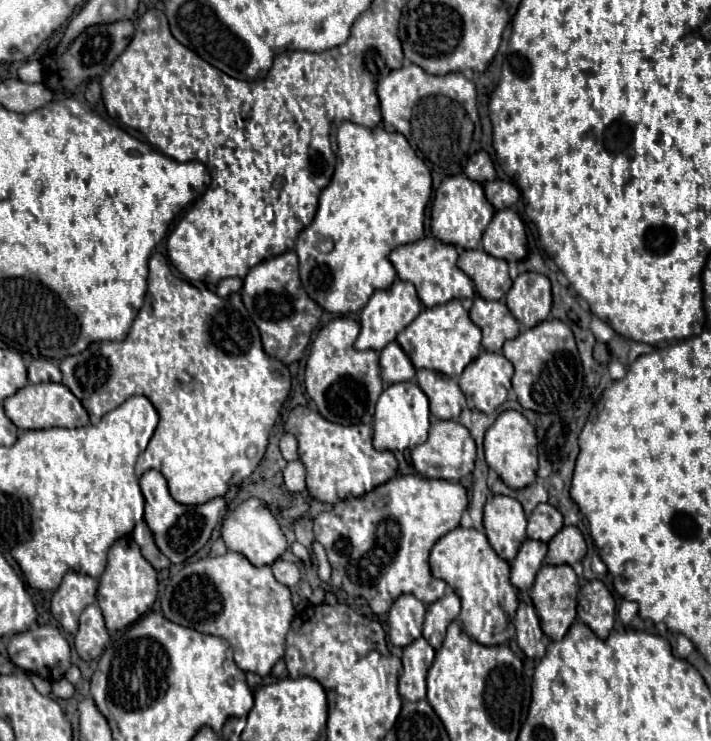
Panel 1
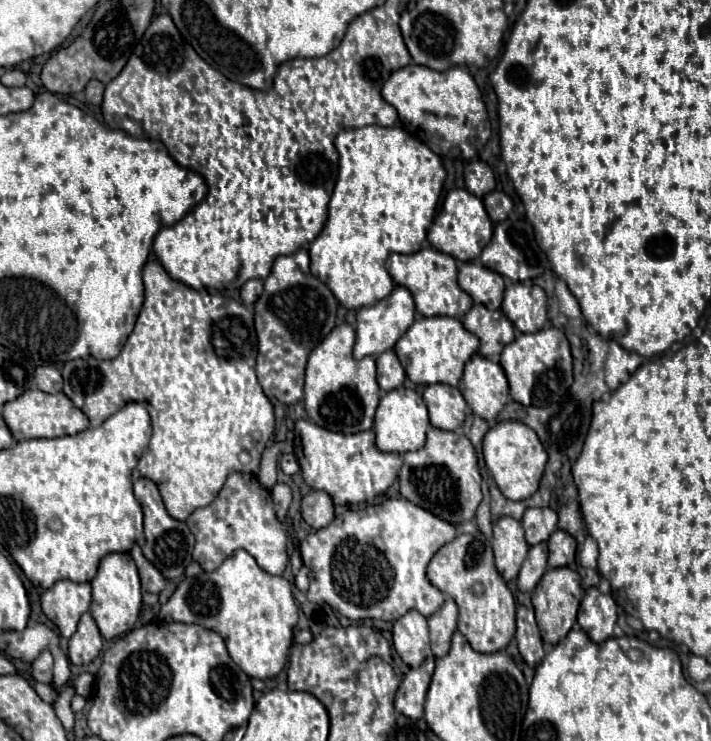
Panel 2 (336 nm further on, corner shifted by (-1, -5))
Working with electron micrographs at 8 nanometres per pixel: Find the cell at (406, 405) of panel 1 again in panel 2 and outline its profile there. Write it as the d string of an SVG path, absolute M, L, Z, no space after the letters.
M398 387L388 391L378 405L374 419L374 433L376 433L376 447L386 453L408 453L424 447L426 429L430 425L428 410L422 397L408 387Z

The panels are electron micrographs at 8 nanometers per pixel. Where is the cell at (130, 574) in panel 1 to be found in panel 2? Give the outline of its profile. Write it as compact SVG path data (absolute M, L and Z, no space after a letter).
M110 553L102 559L96 577L90 581L92 585L92 605L90 613L94 621L98 623L98 629L102 631L102 637L106 641L112 641L124 633L128 633L138 617L142 607L142 589L138 579L138 569L128 553Z

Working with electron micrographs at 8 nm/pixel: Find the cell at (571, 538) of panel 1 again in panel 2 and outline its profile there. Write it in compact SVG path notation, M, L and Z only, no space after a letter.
M556 529L548 539L548 565L550 567L572 567L576 563L576 541L562 529Z

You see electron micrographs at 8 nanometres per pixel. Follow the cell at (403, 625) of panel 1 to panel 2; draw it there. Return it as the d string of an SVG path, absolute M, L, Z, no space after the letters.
M408 611L398 621L394 621L391 633L394 649L408 667L418 667L426 659L426 649L430 647L430 643L424 615L420 615L418 611Z

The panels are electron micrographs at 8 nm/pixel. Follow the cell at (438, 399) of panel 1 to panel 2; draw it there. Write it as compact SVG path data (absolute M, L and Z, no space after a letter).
M428 385L424 389L424 403L428 407L430 423L438 429L456 431L466 417L466 401L456 387Z

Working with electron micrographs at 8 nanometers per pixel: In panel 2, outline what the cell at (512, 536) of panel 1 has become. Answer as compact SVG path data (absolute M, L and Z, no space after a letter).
M502 517L494 525L492 549L496 557L496 569L504 581L514 581L528 553L528 543L524 539L522 525L512 517Z

